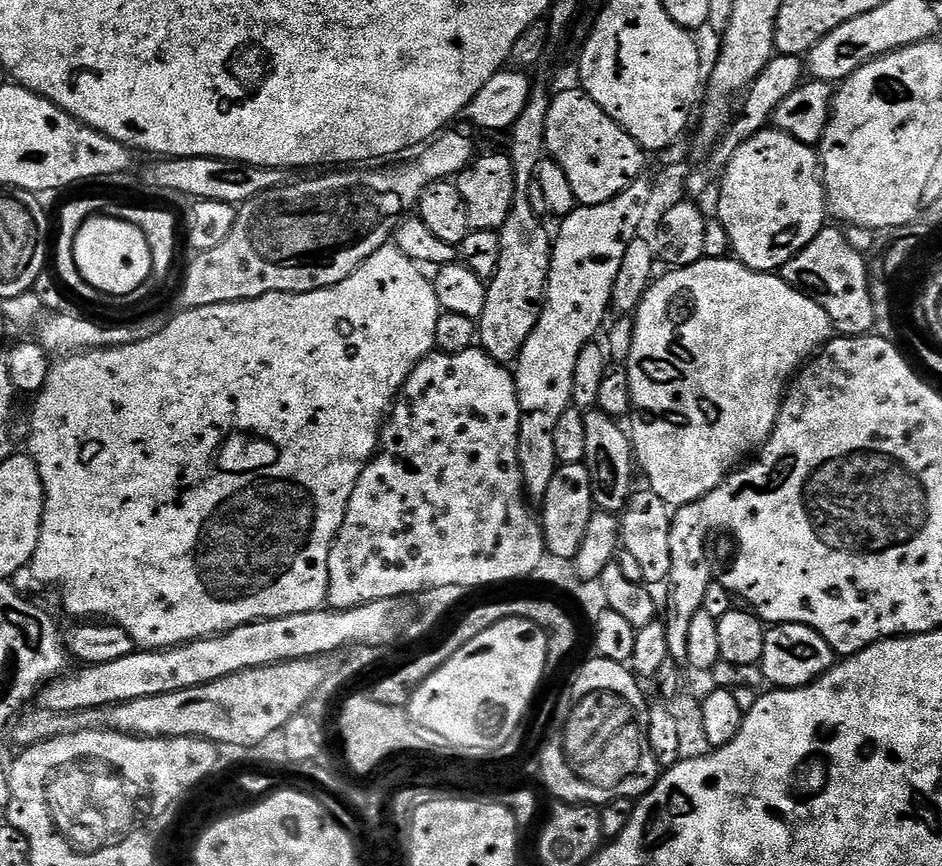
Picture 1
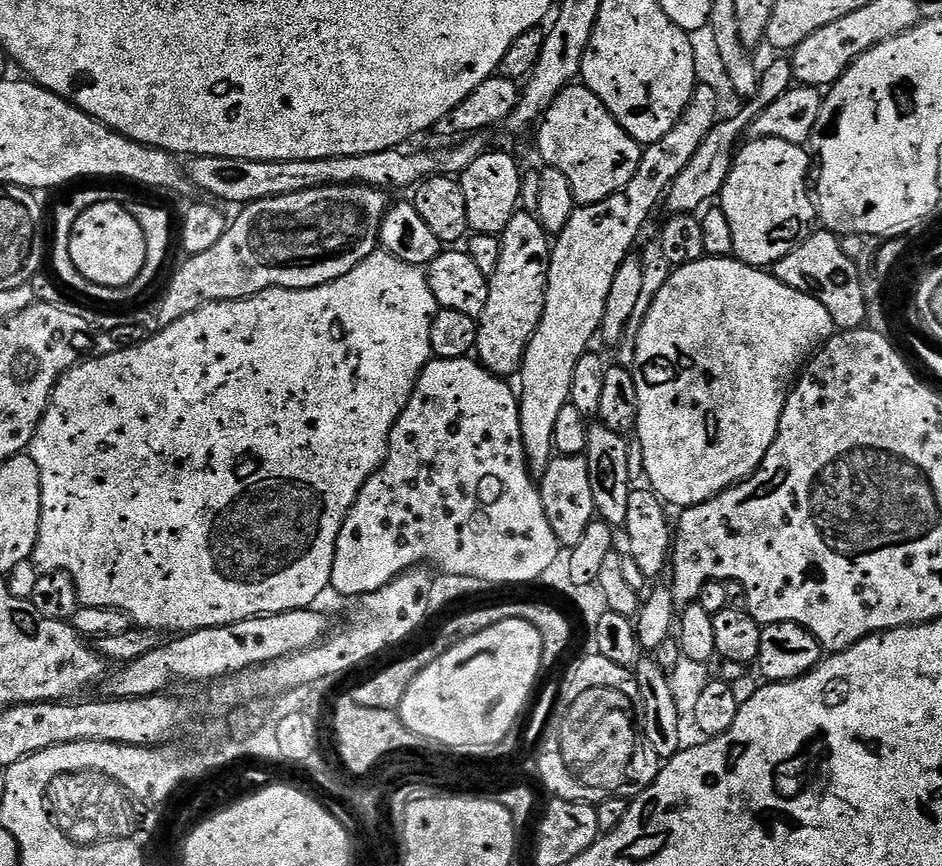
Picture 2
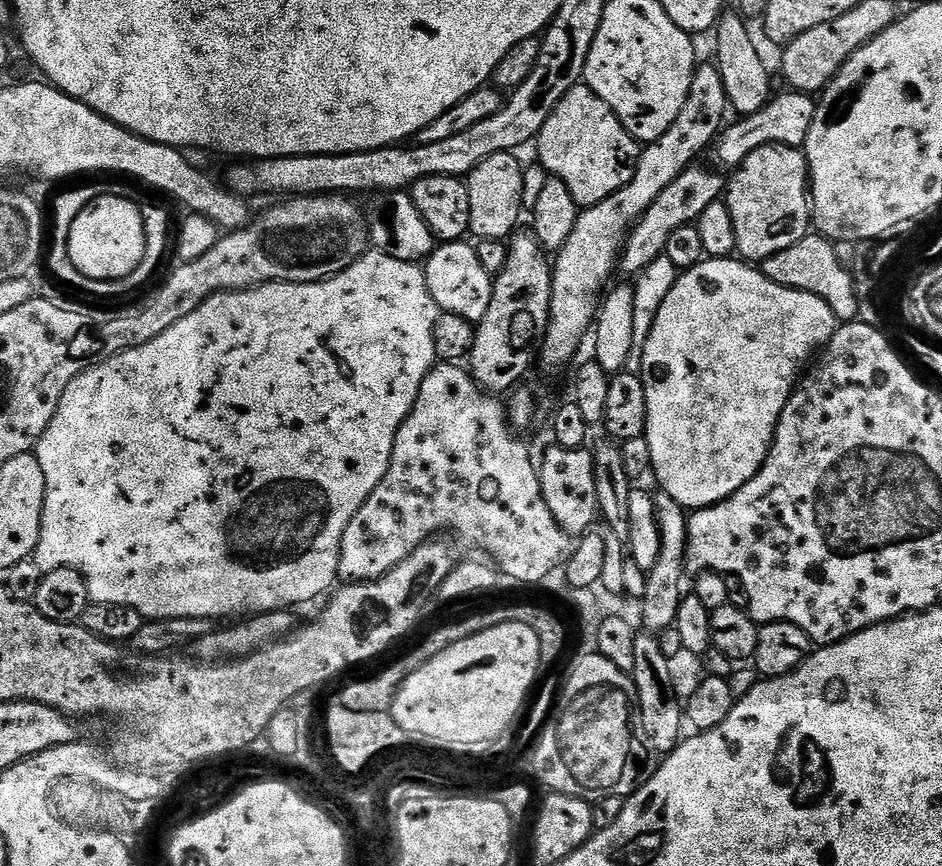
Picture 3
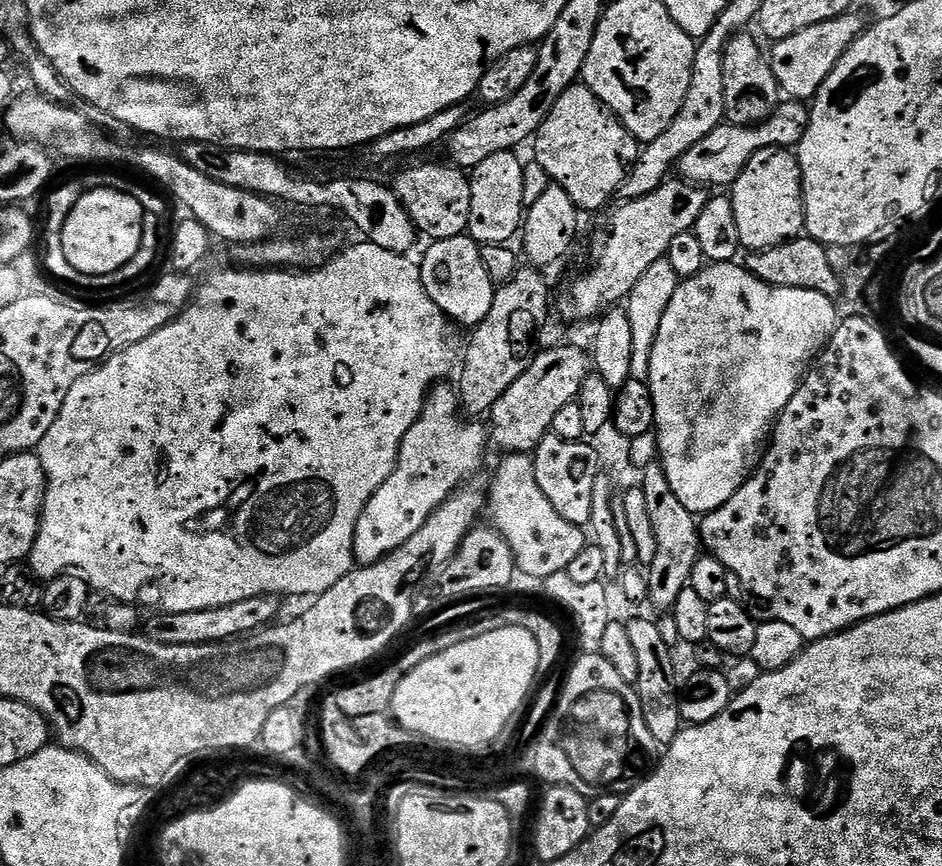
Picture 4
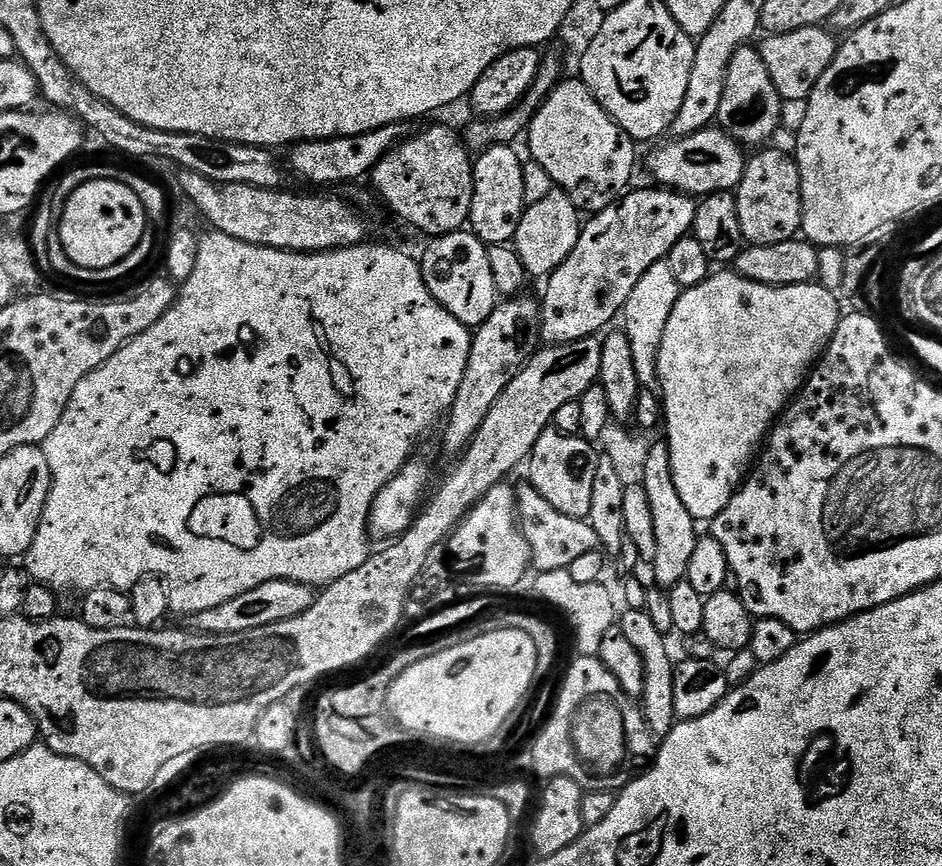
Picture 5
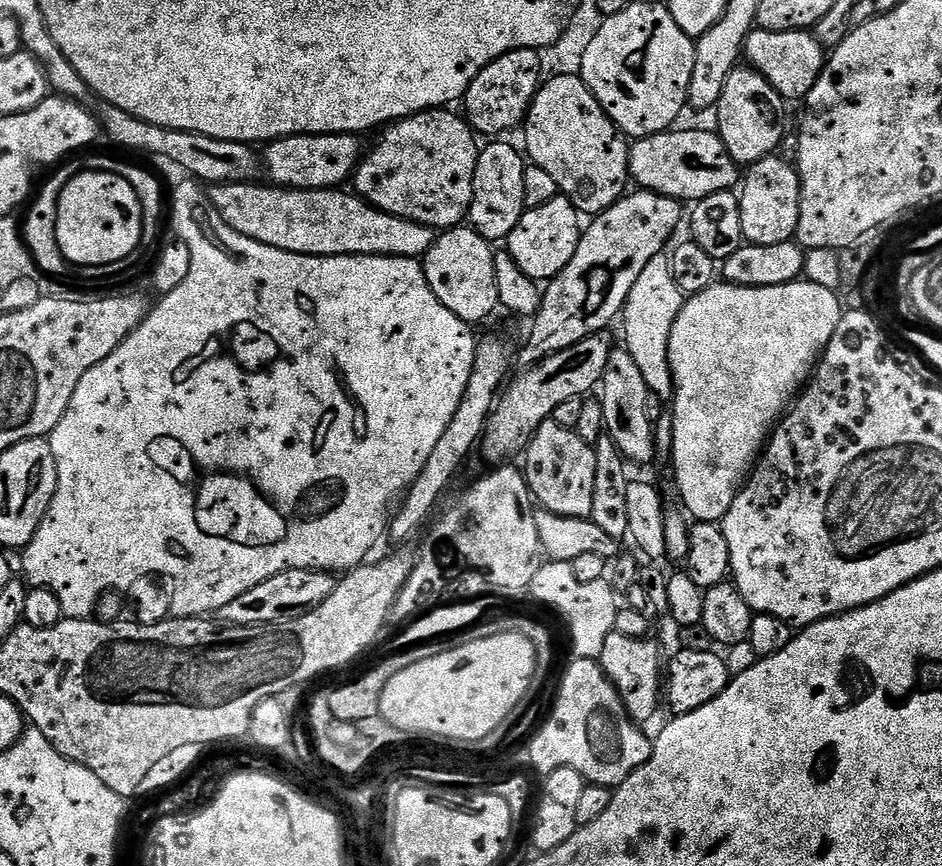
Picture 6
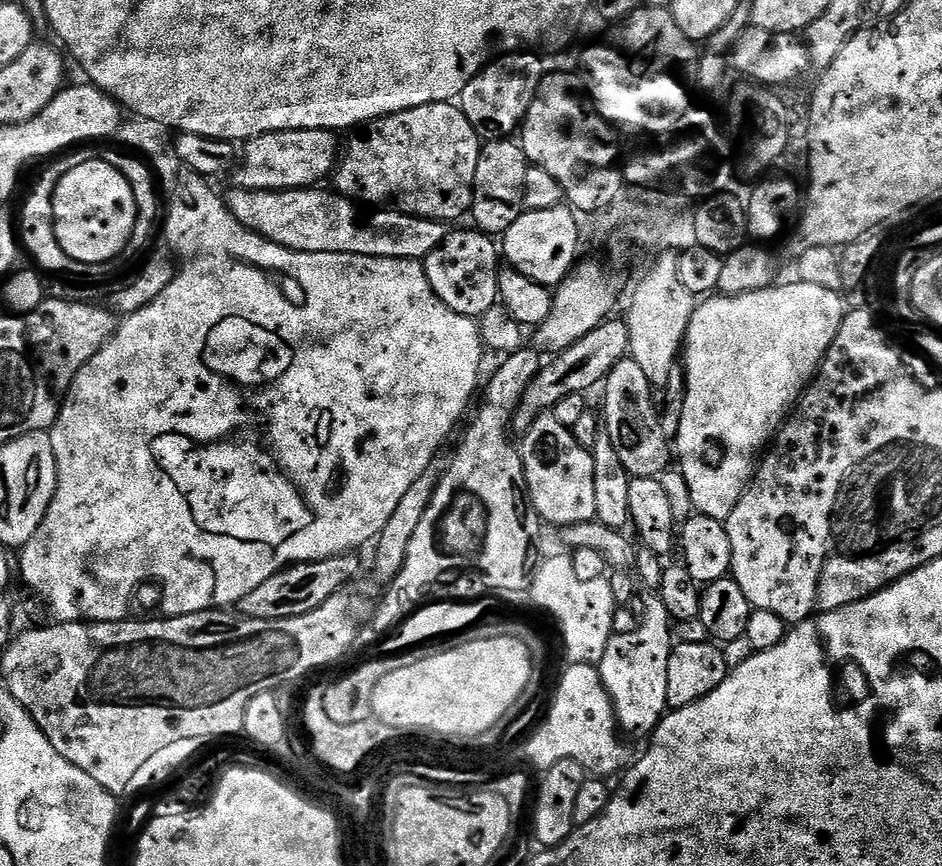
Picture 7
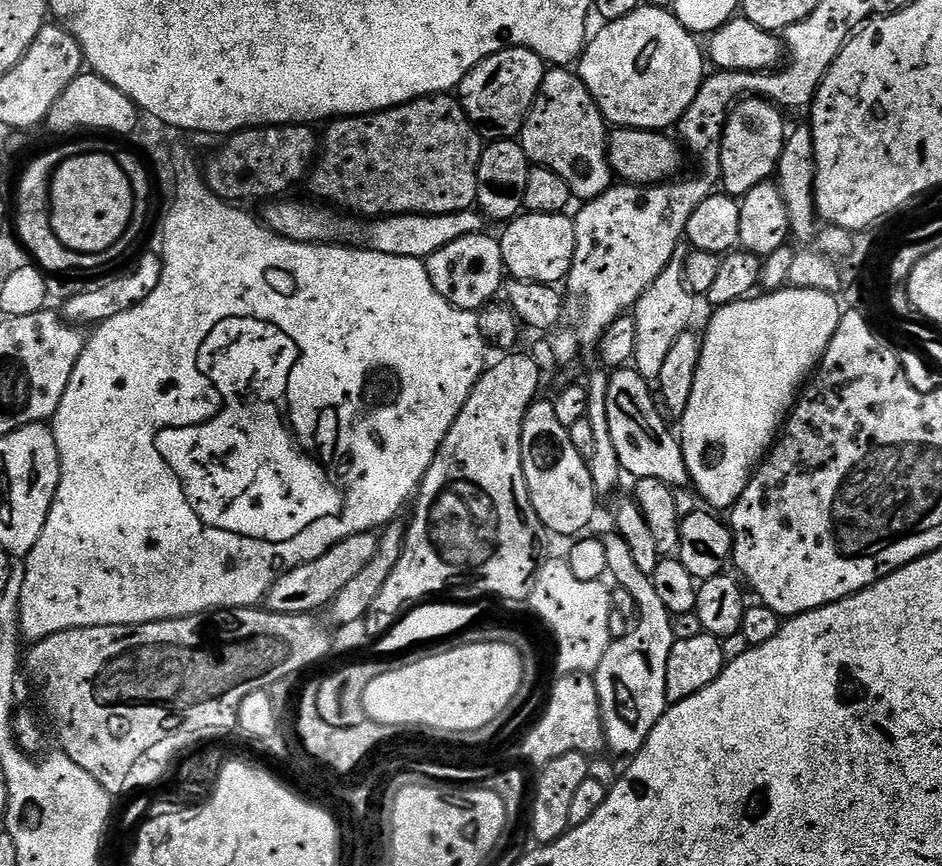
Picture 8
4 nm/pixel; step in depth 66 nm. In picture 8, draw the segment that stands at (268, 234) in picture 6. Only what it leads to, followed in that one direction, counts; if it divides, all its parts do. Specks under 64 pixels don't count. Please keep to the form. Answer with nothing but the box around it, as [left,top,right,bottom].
[262,198,486,261]

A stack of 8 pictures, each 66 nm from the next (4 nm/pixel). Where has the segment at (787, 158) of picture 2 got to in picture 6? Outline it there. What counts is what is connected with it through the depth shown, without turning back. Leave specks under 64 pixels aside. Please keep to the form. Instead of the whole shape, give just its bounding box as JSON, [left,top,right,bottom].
[738,154,800,246]

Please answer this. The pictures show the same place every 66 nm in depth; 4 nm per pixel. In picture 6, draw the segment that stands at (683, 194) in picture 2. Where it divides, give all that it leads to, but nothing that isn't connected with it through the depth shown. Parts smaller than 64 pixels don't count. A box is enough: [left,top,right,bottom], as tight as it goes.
[518,191,686,370]

